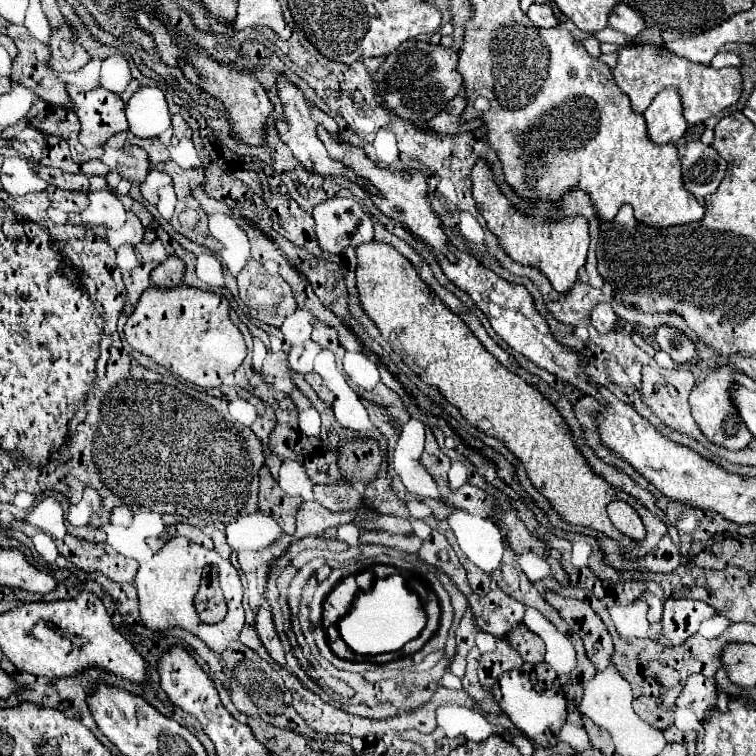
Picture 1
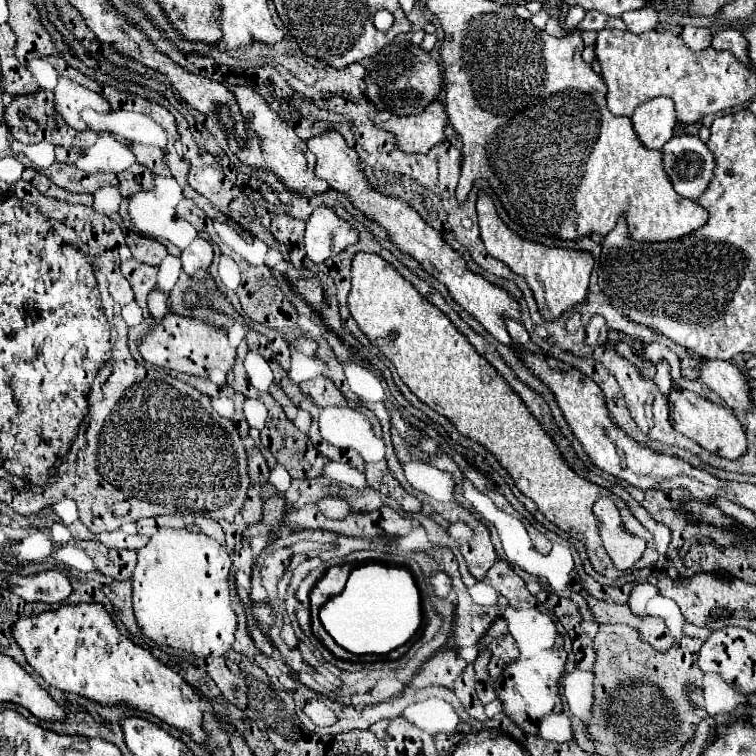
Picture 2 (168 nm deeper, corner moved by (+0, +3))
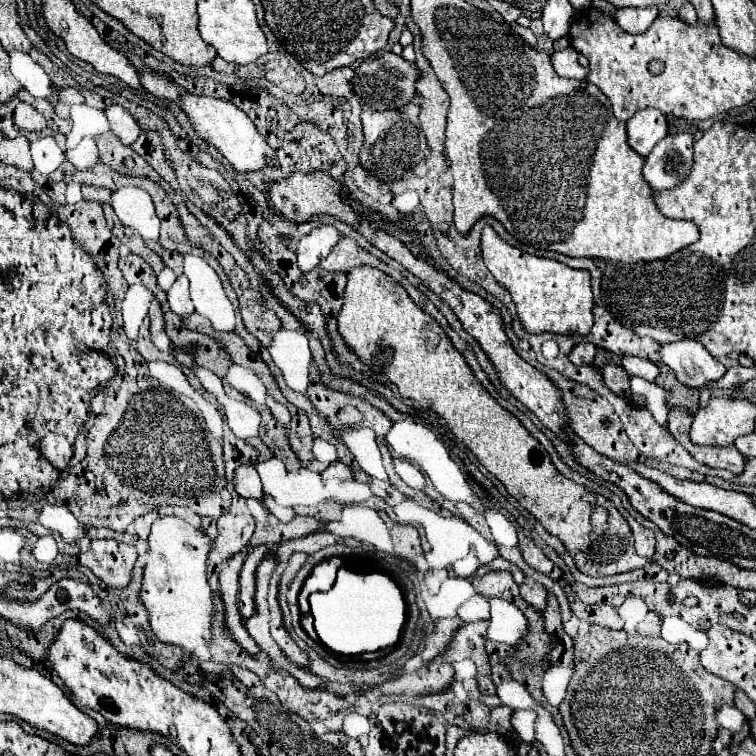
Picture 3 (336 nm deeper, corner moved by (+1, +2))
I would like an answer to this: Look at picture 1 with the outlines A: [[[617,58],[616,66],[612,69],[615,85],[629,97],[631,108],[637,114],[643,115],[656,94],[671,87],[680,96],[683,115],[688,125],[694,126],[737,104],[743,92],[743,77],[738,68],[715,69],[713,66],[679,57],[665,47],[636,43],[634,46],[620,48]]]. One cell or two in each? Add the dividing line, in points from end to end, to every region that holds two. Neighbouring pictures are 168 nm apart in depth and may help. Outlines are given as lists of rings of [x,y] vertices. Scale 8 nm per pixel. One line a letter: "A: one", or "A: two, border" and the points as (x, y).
A: one

